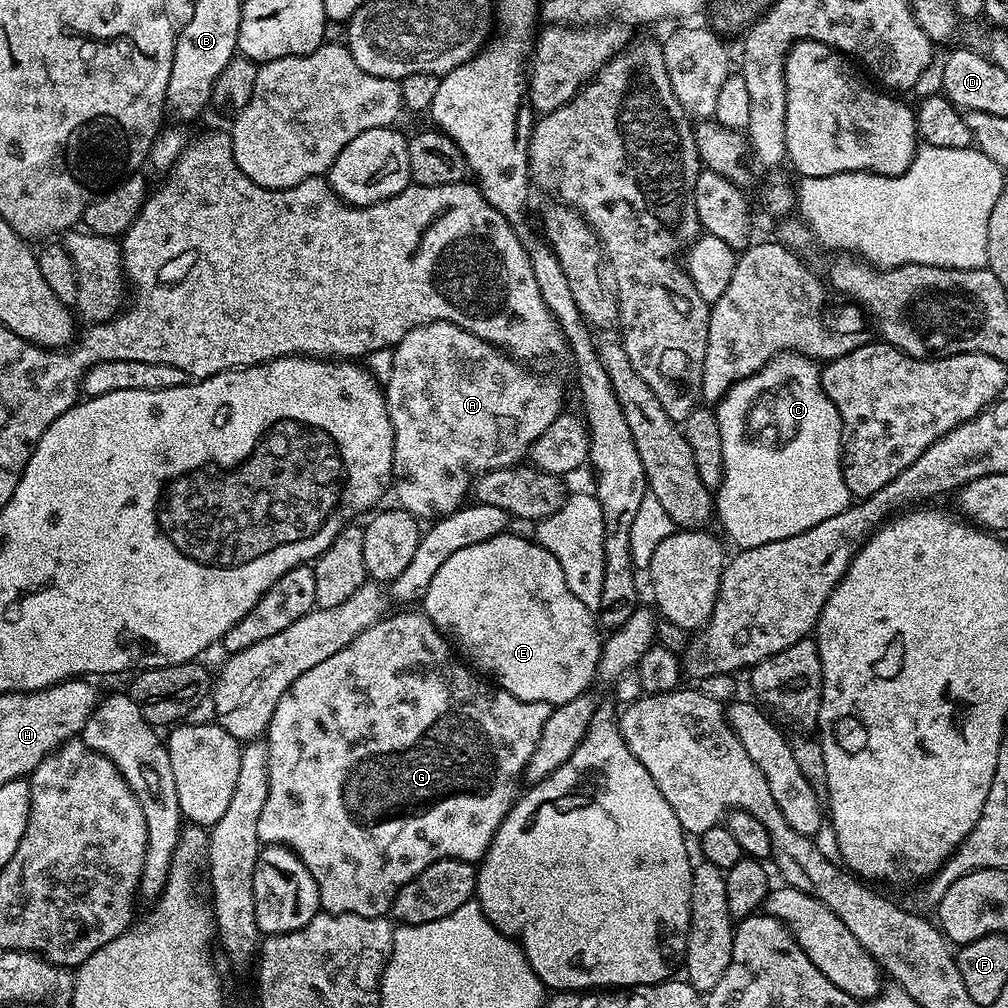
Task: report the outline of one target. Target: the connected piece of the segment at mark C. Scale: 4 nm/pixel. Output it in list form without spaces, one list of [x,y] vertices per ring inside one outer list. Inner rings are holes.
[[[781,352],[762,370],[745,378],[744,468],[732,472],[732,492],[728,492],[728,484],[720,484],[714,492],[715,519],[720,519],[737,549],[802,534],[802,530],[810,530],[810,526],[818,526],[818,522],[848,508],[850,493],[840,465],[844,427],[834,402],[822,390],[820,369],[817,361],[799,352]],[[764,386],[768,386],[768,398],[748,416],[746,402]]]

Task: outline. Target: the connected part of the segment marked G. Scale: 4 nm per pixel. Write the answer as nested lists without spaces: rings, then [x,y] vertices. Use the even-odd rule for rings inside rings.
[[[400,611],[404,612],[397,616],[385,615],[374,626],[362,630],[362,634],[358,634],[350,646],[342,646],[330,654],[330,658],[318,662],[318,666],[306,670],[302,678],[294,678],[290,690],[278,698],[274,718],[270,718],[266,733],[268,793],[266,806],[262,806],[262,818],[258,818],[258,838],[261,845],[280,844],[302,858],[306,870],[314,874],[321,909],[333,914],[387,917],[398,890],[406,886],[410,878],[422,874],[426,866],[439,860],[483,860],[502,818],[506,818],[518,799],[516,783],[521,783],[526,762],[530,762],[530,754],[534,754],[534,746],[538,746],[542,726],[546,726],[546,718],[550,718],[553,710],[553,705],[546,702],[514,698],[514,694],[477,675],[463,659],[458,658],[453,645],[423,611]]]

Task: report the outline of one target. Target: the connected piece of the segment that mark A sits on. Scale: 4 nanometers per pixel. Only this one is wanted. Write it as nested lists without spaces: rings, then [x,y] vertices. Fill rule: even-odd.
[[[445,320],[410,330],[392,352],[393,369],[384,388],[384,400],[394,426],[395,503],[421,522],[432,522],[463,508],[476,477],[483,472],[519,465],[523,461],[520,459],[529,455],[542,430],[546,430],[565,407],[558,385],[535,376],[521,361],[513,360],[490,342]]]

